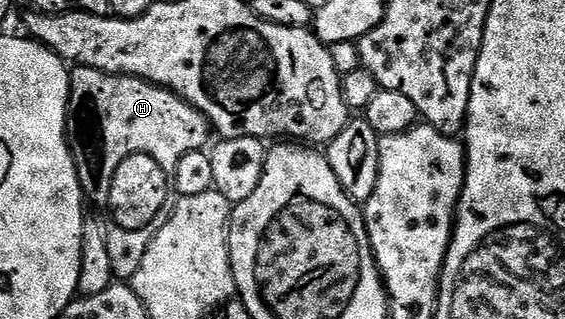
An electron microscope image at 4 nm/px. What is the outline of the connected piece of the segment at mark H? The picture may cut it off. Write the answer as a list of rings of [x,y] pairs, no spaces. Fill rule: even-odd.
[[[74,66],[69,72],[69,145],[73,149],[73,159],[77,162],[77,172],[81,189],[86,196],[97,197],[107,189],[115,169],[130,152],[151,153],[159,165],[172,175],[179,169],[179,161],[187,153],[200,151],[206,145],[211,128],[208,119],[200,115],[187,100],[181,99],[158,83],[149,83],[146,79],[136,79],[133,75],[107,75],[94,67]]]

